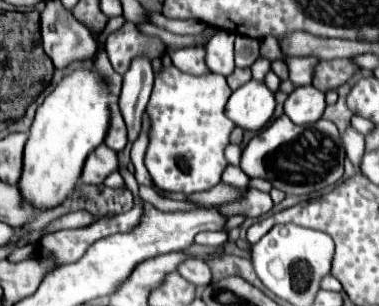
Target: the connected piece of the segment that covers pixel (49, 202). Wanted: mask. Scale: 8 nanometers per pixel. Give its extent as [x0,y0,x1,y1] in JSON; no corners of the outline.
[19,67,115,211]

